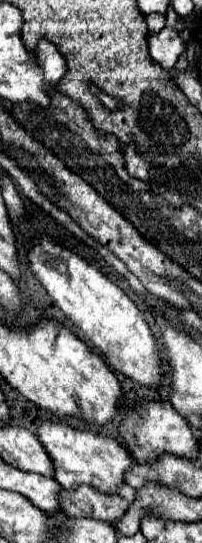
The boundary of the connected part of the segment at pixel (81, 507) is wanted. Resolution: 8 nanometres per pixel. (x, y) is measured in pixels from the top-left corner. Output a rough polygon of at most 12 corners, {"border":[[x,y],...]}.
{"border":[[122,483],[118,495],[90,487],[60,491],[70,517],[114,521],[124,515],[136,489]]}

